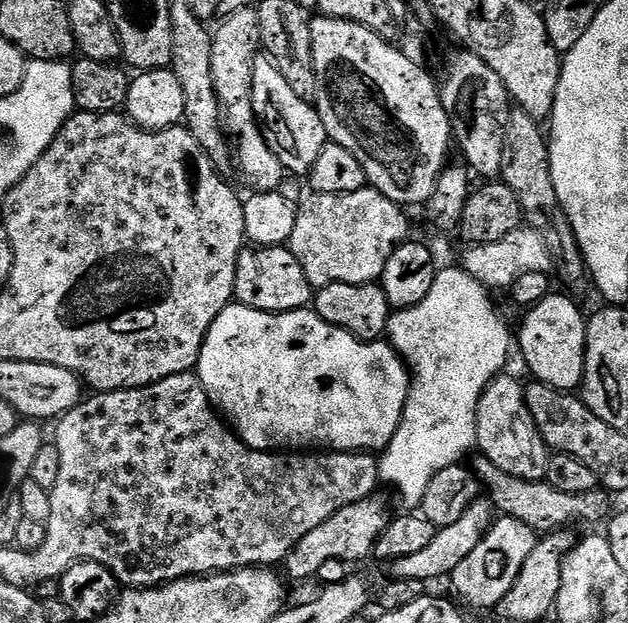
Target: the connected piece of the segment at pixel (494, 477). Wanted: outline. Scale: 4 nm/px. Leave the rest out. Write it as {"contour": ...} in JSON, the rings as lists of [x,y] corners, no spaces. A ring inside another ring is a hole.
{"contour":[[[476,455],[473,471],[482,487],[487,488],[489,499],[504,517],[515,518],[531,526],[538,534],[558,532],[570,529],[571,524],[595,524],[598,520],[606,521],[612,511],[612,497],[606,491],[596,490],[589,494],[565,494],[565,490],[557,490],[543,480],[526,480],[513,478],[513,474],[505,474],[488,456]],[[611,499],[611,500],[610,500]],[[608,511],[608,512],[607,512]]]}

